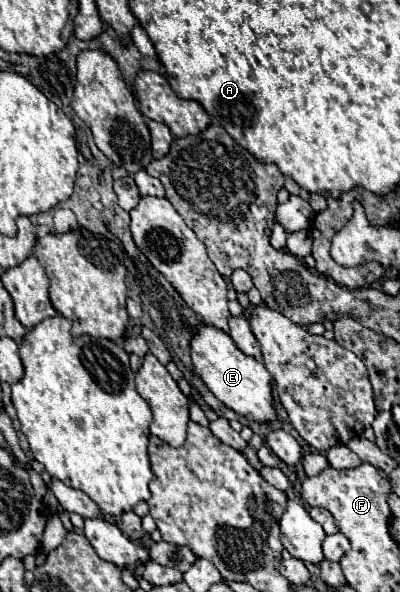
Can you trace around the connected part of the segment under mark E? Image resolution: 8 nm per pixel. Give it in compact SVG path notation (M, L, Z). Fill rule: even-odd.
M201 323L201 327L195 329L189 341L189 353L197 375L223 405L227 405L237 415L243 415L247 419L255 421L275 419L275 407L271 397L271 381L273 381L271 373L265 369L261 361L241 353L233 345L233 339L223 329Z

